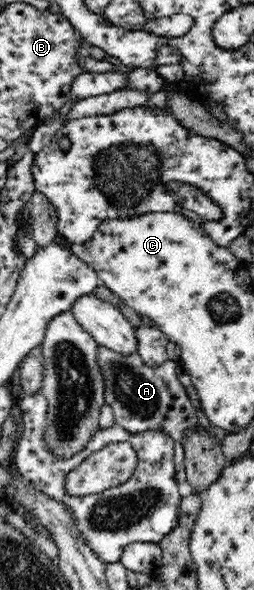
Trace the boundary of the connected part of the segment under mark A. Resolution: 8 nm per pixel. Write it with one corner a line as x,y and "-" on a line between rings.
102,345
98,347
98,368
104,376
105,403
113,411
116,425
130,430
131,434
160,430
172,437
175,441
173,460
178,486
180,486
180,491
185,492
188,484
182,441
196,430
199,424
197,409
179,381
177,375
179,364
179,362
167,360
159,367
152,368
144,364
138,353
127,357
106,349

